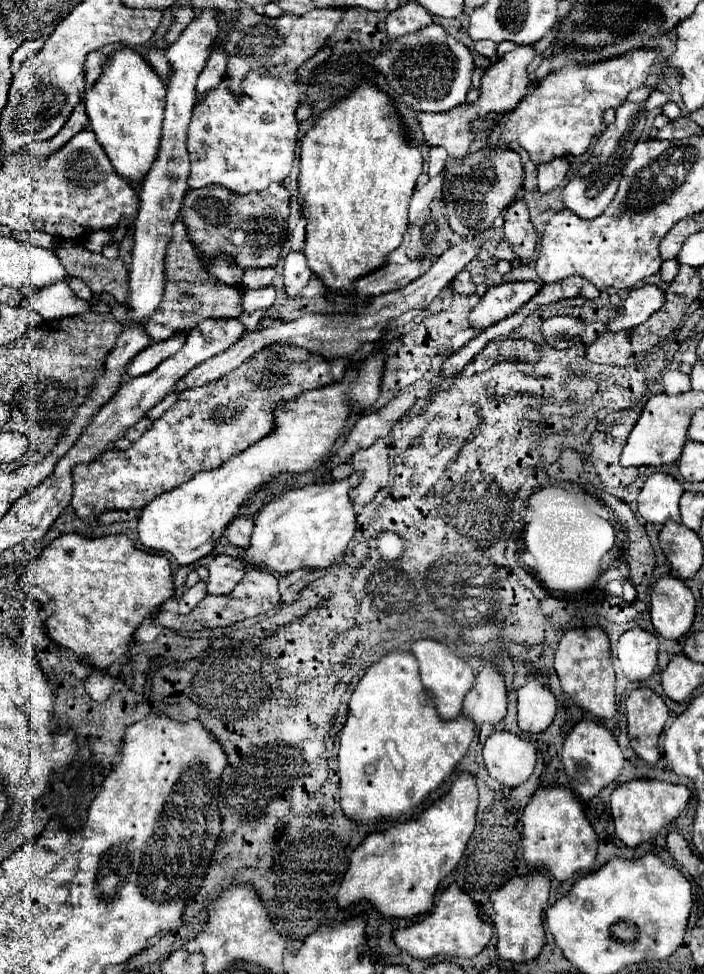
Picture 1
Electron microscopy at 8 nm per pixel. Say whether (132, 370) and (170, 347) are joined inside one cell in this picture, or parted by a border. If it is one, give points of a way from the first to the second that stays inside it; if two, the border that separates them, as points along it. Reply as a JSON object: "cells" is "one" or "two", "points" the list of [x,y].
{"cells":"one","points":[[151,356]]}

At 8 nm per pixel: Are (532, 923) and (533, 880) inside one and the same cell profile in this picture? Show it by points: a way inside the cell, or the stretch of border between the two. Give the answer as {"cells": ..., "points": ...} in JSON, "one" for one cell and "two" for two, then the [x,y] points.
{"cells":"one","points":[[528,902]]}

